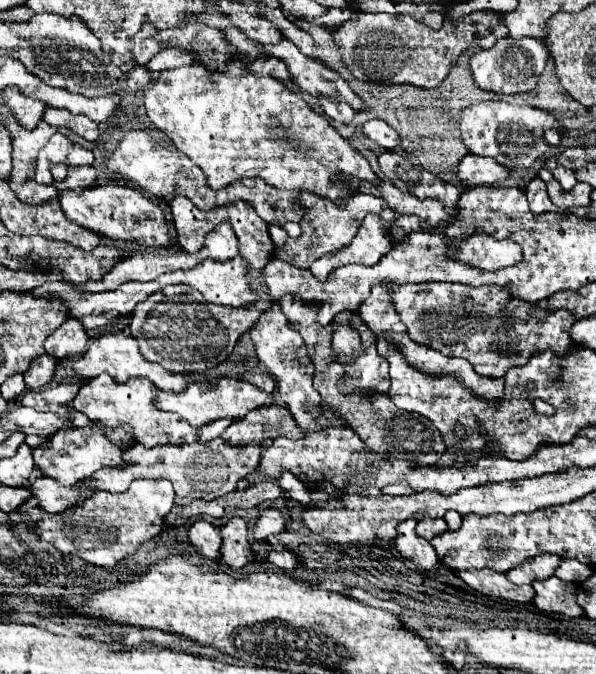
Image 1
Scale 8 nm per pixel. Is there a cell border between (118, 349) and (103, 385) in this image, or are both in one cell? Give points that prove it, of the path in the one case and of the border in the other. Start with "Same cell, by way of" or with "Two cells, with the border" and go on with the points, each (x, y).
Two cells, with the border (85, 380), (97, 378), (100, 374), (106, 373), (116, 382), (121, 383), (139, 377), (148, 381)

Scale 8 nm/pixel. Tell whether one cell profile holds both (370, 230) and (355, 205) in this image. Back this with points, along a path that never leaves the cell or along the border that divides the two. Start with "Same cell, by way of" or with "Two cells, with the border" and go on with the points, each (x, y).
Two cells, with the border (337, 252), (350, 244), (368, 214), (379, 214), (382, 220), (386, 222), (388, 230), (390, 230)

